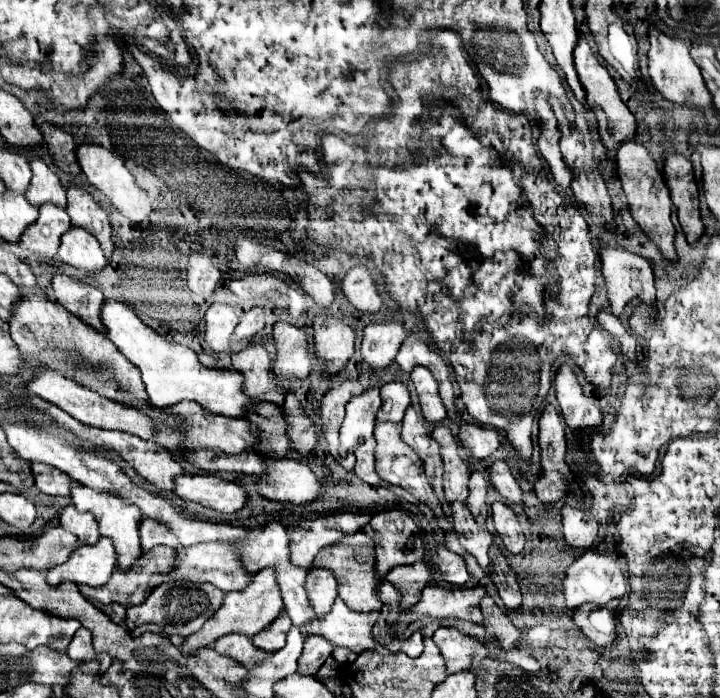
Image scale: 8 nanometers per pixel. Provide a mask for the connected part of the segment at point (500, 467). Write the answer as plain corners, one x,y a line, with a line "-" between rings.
496,460
490,466
490,484
510,502
520,502
524,498
524,492
518,486
518,480
512,476
510,466
504,460

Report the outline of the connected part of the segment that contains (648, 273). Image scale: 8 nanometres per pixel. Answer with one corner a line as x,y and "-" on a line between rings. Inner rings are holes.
612,244
602,250
602,274
608,290
608,302
610,302
610,312
614,316
622,316
624,308
632,302
642,302
654,310
652,316
656,316
656,290
654,290
654,276
650,264
636,254
626,252
622,246

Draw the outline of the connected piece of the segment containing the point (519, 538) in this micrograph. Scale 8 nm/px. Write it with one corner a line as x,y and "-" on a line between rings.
494,502
492,504
492,520
494,520
496,534
502,538
502,544
512,554
522,552
522,548
526,544
526,538
524,538
522,526
518,522
518,516
512,512
512,508
508,508
502,502

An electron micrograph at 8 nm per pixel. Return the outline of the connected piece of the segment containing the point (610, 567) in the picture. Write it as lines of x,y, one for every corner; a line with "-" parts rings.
588,550
582,556
578,556
566,570
566,578
562,580
564,600
566,600
564,606
566,610
574,610
588,602
604,606
614,598
622,598
626,594
626,586
628,586
628,578
622,574
616,554
600,554
596,550

